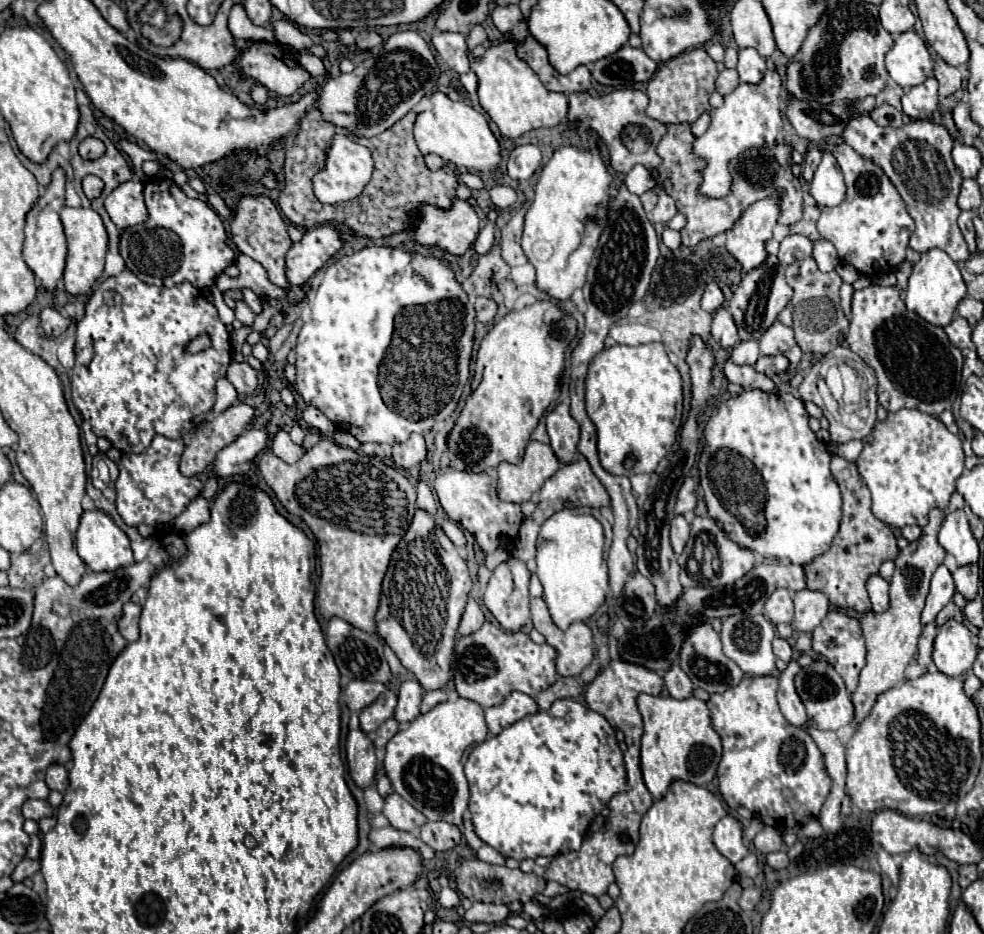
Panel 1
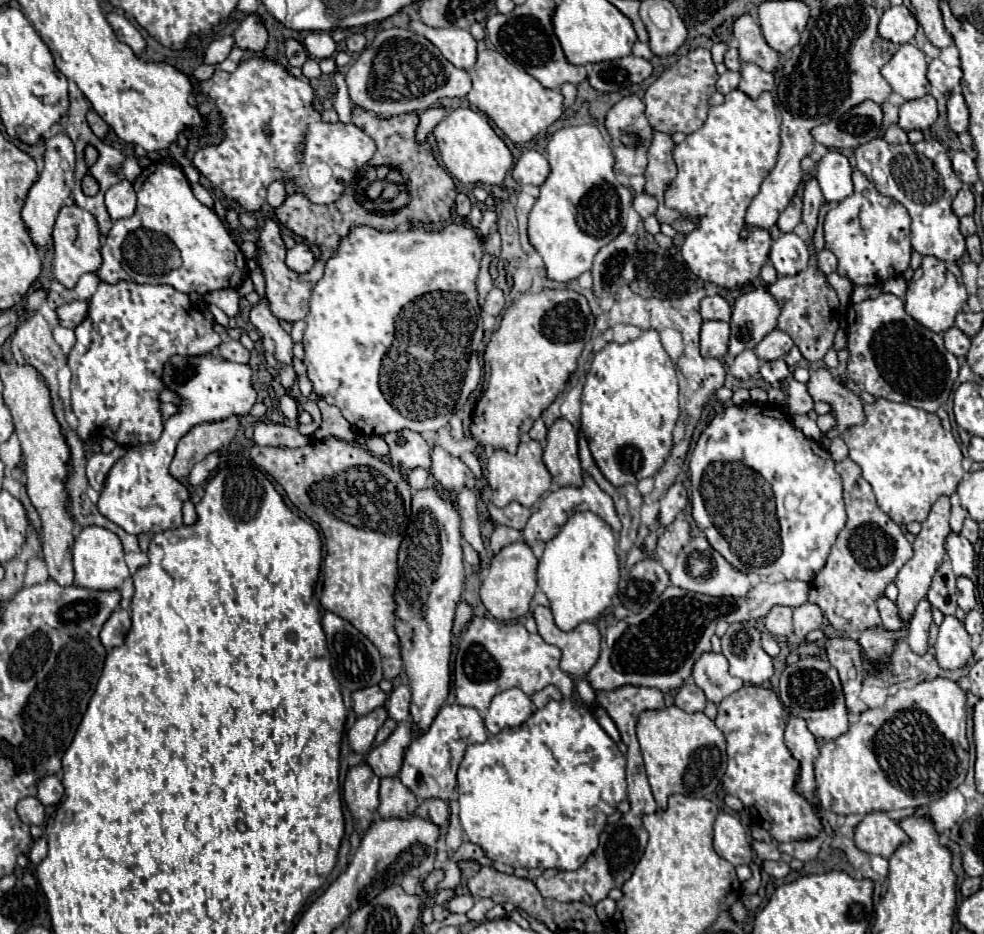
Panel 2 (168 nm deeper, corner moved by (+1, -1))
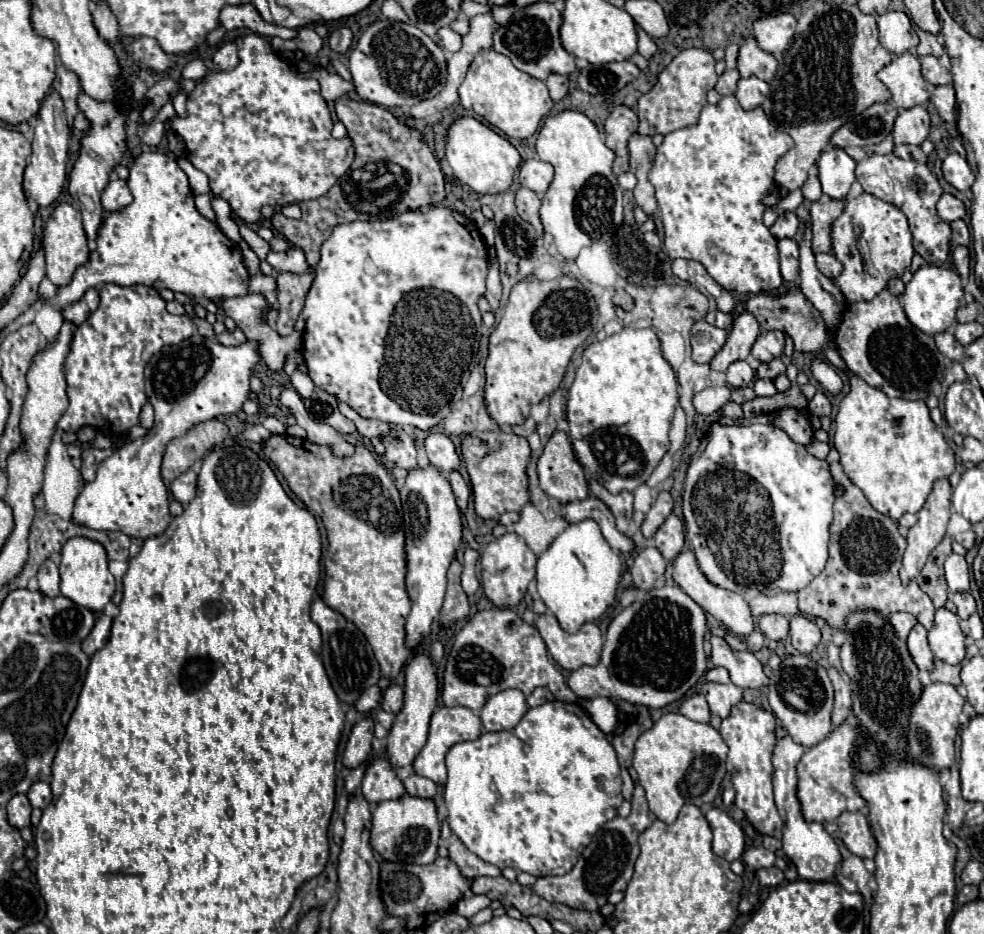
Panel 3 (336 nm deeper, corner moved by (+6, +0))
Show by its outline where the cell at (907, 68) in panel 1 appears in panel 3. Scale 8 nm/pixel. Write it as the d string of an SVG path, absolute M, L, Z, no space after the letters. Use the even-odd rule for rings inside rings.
M902 53L900 57L894 57L892 63L878 73L878 79L890 89L892 101L900 109L926 105L936 89L922 77L920 61L912 53Z

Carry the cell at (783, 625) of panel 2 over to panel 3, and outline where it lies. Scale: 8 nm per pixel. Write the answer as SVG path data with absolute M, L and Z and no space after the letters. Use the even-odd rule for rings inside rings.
M764 615L764 617L760 617L758 627L764 633L764 637L768 637L772 641L784 641L790 631L788 617L784 617L784 615Z

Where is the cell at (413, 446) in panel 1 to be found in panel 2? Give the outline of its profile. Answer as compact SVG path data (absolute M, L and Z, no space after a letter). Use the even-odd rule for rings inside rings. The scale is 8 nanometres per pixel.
M403 430L403 432L389 432L383 436L383 440L391 448L391 464L393 468L401 470L403 474L411 472L413 468L429 468L431 466L431 448L423 440L421 434Z

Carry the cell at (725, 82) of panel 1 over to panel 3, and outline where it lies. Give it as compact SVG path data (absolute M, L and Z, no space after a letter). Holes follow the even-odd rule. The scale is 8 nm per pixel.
M734 69L734 71L724 71L716 83L716 91L718 95L734 95L736 93L736 85L738 85L738 79L740 79L740 73Z

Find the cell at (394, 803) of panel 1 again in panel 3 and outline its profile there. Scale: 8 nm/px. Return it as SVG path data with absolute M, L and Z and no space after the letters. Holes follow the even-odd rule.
M372 757L364 769L364 779L360 793L368 803L380 803L386 799L396 799L404 795L404 785L398 779L396 769L386 757Z

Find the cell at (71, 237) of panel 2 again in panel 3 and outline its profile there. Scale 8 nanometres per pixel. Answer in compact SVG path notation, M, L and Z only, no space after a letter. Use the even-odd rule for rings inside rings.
M70 203L56 205L52 215L48 217L48 221L44 225L44 251L46 251L46 277L58 287L68 285L68 281L72 279L72 273L84 261L88 261L90 251L88 251L86 233L82 227L82 213L76 207L72 207Z

